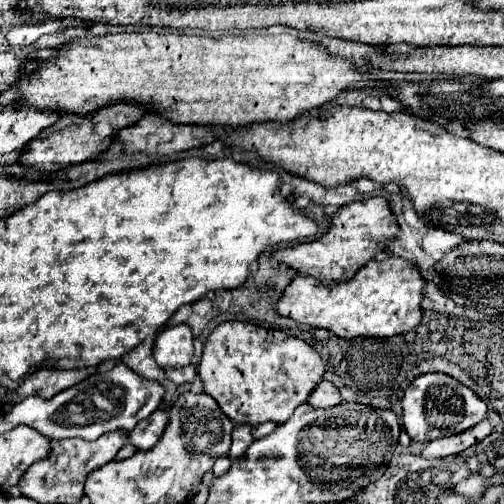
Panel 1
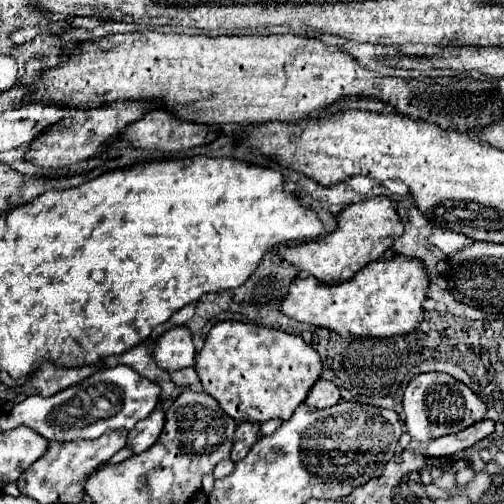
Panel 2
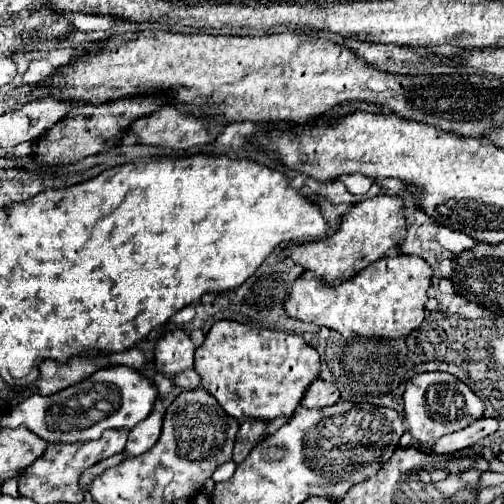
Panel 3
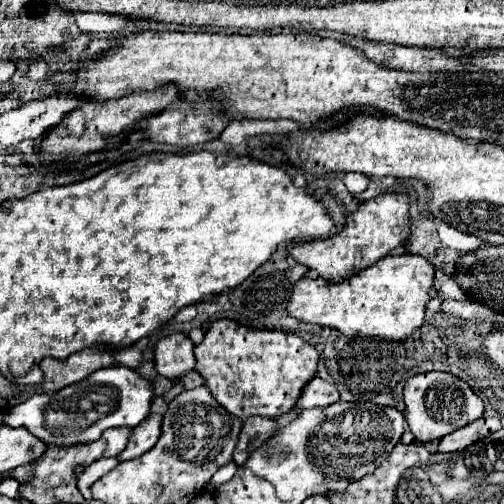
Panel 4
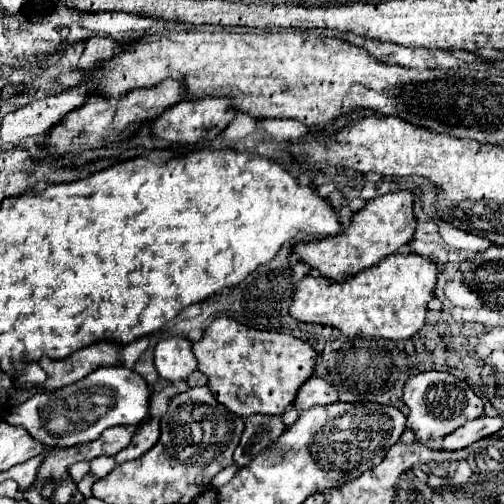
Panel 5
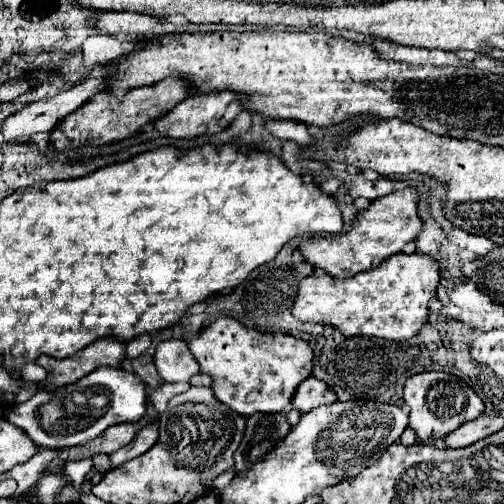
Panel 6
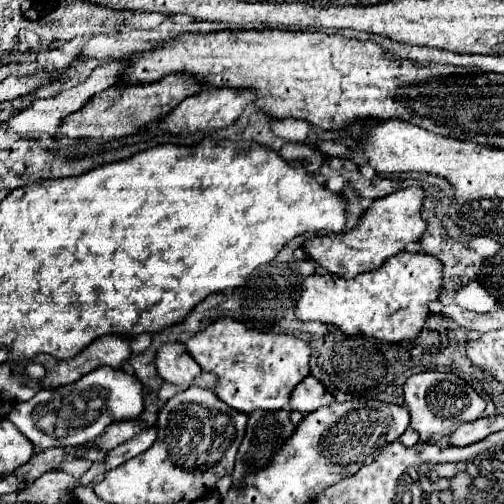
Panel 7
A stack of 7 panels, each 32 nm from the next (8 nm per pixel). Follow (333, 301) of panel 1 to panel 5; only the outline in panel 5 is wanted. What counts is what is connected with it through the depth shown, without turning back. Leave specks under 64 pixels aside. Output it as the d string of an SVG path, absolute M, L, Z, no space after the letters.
M392 254L380 260L376 266L358 272L356 276L344 280L344 282L332 282L324 276L306 276L296 284L296 292L292 296L290 304L290 316L294 316L300 322L312 322L322 326L338 328L344 336L364 336L364 338L386 338L386 340L406 340L412 334L416 334L424 324L426 304L432 300L432 292L436 286L436 264L432 264L424 256L416 254Z

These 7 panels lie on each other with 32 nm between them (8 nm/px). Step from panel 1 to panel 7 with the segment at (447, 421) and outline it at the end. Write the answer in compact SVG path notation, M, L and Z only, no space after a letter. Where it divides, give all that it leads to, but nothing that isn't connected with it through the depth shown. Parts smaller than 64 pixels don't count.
M420 372L410 376L404 384L404 400L410 412L410 428L420 434L422 442L452 434L460 424L480 418L486 408L484 398L452 372Z

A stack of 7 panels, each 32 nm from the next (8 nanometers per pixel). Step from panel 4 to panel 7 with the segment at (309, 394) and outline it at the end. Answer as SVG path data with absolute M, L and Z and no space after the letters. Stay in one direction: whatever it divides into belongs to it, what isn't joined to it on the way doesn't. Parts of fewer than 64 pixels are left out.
M308 376L294 388L292 398L290 398L290 408L302 414L308 414L332 402L334 402L334 396L326 390L326 386L320 380L316 380L314 376Z

